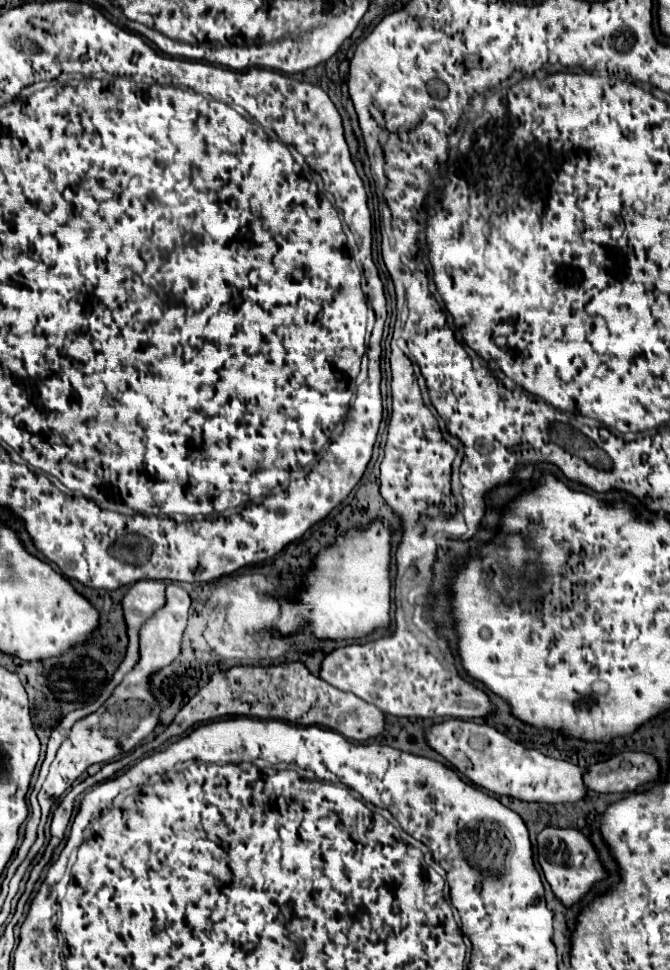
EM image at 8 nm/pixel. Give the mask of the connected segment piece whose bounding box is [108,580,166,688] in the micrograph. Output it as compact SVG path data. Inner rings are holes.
M142 580L130 586L130 590L122 598L122 612L124 612L124 622L126 622L126 634L128 634L128 648L126 656L120 662L118 670L114 672L112 680L108 682L110 688L114 688L136 664L138 660L138 628L140 624L164 604L164 582L156 580Z

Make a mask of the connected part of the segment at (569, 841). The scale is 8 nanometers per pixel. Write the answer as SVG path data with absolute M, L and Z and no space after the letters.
M548 826L538 834L538 864L548 880L552 892L562 900L564 906L576 904L582 896L590 892L590 888L606 878L606 872L600 868L598 854L590 840L572 828L554 828Z

